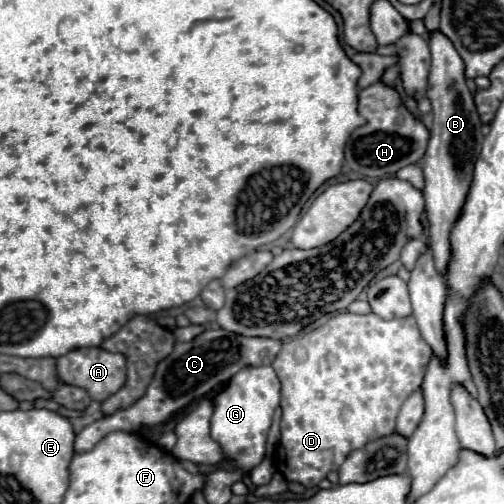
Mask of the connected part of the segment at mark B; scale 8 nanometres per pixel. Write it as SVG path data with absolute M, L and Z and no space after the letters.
M433 31L429 35L431 47L431 71L427 97L433 105L433 129L425 157L421 159L421 169L425 173L425 209L429 221L427 243L433 253L435 267L441 275L447 273L447 263L451 259L451 243L449 233L455 221L461 215L461 209L467 201L467 193L473 179L473 167L479 157L479 149L483 145L481 119L473 103L473 95L465 83L465 65L449 37L441 31Z

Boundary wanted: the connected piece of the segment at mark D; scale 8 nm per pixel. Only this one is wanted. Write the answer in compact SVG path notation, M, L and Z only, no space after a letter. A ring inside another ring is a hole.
M339 313L335 317L331 317L325 325L321 325L319 329L313 329L301 337L295 337L295 339L289 339L289 341L283 341L283 347L279 351L279 355L275 357L275 361L257 361L261 365L249 366L249 367L273 367L279 381L281 381L281 409L283 409L283 417L281 417L281 445L279 445L279 455L277 455L277 469L285 475L287 481L297 481L305 487L317 487L321 479L327 477L329 471L337 471L341 467L341 463L345 461L345 457L355 451L355 449L361 449L363 445L371 443L371 441L377 441L379 437L385 437L385 435L391 435L395 431L395 419L397 419L397 413L403 405L403 401L423 383L423 375L425 375L425 367L427 363L431 361L433 357L433 351L431 347L423 341L421 333L419 333L419 327L417 327L417 321L415 317L405 317L405 319L391 319L391 321L385 321L381 319L379 315L375 313L367 313L367 315L355 315L355 313Z

